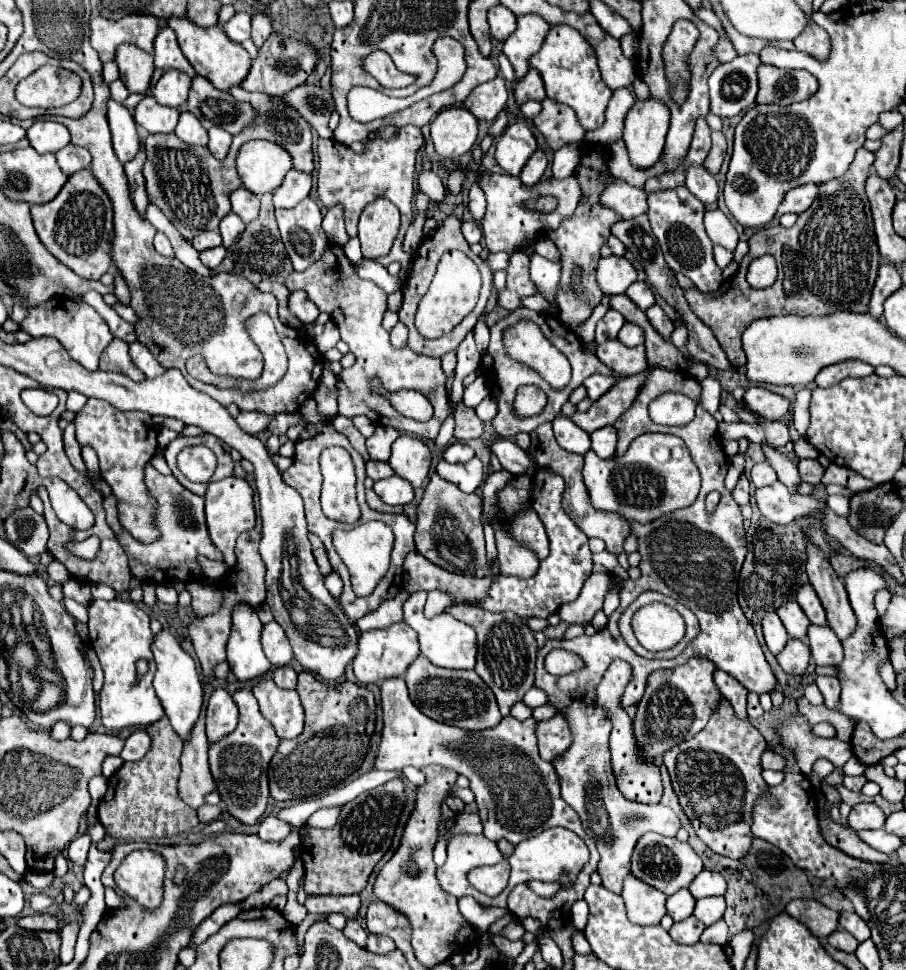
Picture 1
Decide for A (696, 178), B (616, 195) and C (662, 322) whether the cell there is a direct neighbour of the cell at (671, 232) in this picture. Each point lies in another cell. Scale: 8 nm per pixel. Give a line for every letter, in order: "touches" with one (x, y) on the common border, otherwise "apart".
A: touches (694, 195)
B: touches (646, 203)
C: apart

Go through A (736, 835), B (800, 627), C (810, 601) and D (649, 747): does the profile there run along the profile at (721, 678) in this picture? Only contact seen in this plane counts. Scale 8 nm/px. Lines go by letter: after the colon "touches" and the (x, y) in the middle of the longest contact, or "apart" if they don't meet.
A: touches (733, 710)
B: apart
C: apart
D: touches (717, 685)

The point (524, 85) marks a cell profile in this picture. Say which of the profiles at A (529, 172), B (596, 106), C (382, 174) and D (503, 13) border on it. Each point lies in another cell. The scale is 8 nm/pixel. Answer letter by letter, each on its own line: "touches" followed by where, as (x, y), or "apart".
A: apart
B: touches (541, 79)
C: apart
D: apart

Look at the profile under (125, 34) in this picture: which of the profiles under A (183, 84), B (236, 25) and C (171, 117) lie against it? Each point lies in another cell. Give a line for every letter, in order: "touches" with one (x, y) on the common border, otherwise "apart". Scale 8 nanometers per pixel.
A: apart
B: apart
C: apart

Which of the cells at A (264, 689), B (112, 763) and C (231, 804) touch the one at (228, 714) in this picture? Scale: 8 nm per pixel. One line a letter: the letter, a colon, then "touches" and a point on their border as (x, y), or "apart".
A: apart
B: apart
C: touches (237, 722)

